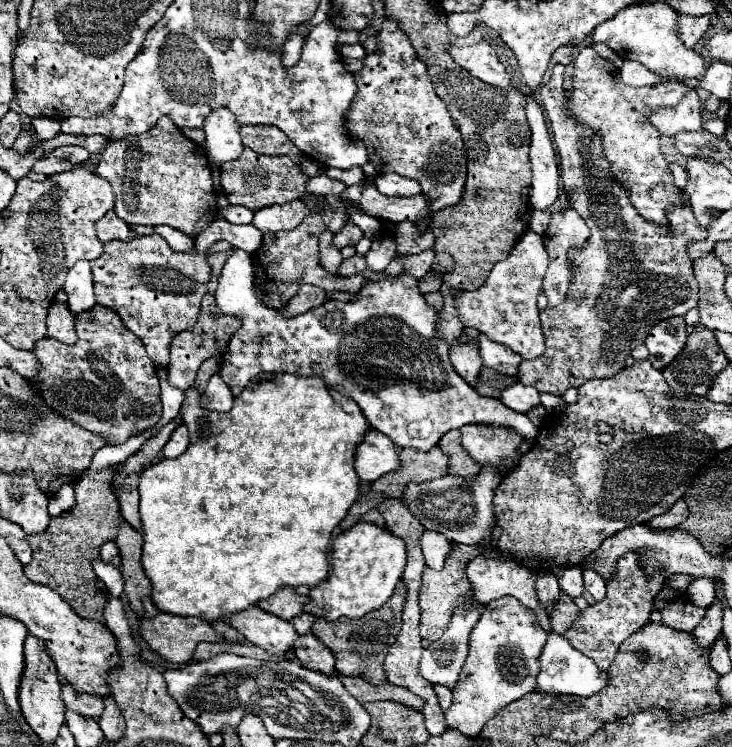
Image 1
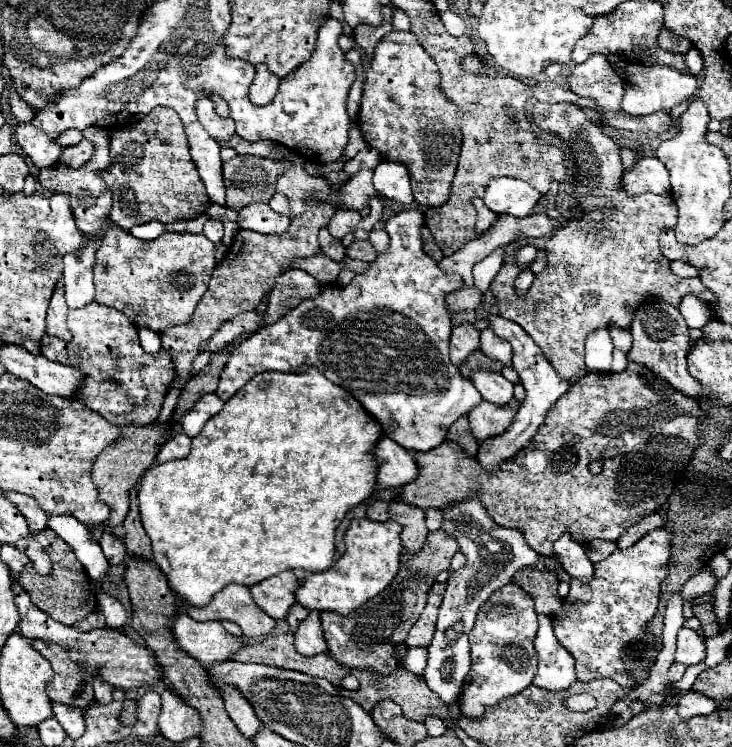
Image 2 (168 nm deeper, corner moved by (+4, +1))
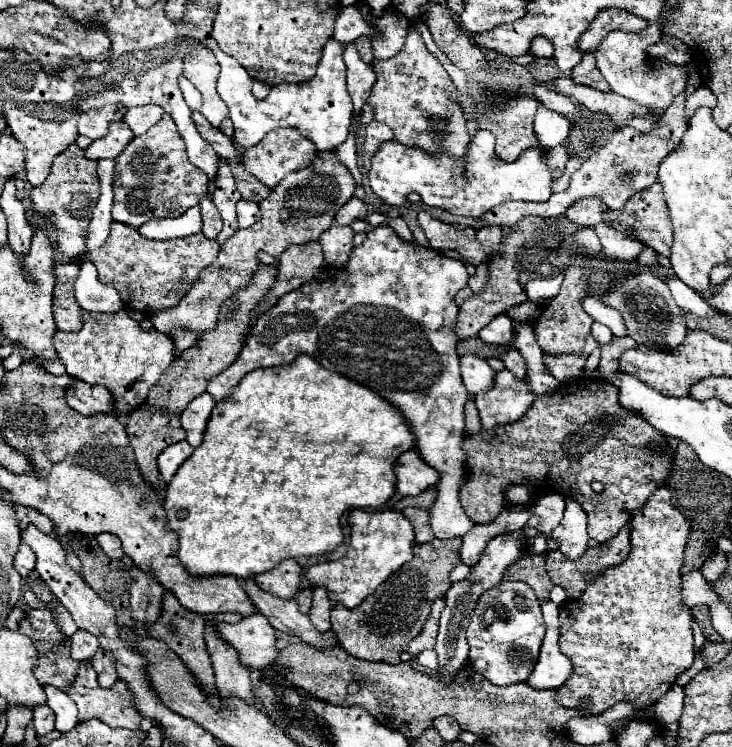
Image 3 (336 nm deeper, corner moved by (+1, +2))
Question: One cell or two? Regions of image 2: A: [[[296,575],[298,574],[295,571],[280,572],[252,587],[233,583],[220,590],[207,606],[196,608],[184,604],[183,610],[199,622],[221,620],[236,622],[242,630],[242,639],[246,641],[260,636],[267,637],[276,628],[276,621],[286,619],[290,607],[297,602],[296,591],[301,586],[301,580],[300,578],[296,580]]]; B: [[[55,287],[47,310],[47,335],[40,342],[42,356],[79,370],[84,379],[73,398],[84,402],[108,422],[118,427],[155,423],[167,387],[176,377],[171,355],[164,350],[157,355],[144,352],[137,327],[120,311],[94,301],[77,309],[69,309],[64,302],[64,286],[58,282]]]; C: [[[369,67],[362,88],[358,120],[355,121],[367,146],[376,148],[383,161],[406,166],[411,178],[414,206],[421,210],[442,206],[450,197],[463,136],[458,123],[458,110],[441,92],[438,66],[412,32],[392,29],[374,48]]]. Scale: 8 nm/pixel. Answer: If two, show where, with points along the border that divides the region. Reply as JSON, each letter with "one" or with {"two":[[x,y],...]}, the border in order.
{"A":{"two":[[249,587],[252,600],[276,620]]},"B":{"two":[[69,309],[66,325],[71,338],[65,340],[47,335]]},"C":"one"}

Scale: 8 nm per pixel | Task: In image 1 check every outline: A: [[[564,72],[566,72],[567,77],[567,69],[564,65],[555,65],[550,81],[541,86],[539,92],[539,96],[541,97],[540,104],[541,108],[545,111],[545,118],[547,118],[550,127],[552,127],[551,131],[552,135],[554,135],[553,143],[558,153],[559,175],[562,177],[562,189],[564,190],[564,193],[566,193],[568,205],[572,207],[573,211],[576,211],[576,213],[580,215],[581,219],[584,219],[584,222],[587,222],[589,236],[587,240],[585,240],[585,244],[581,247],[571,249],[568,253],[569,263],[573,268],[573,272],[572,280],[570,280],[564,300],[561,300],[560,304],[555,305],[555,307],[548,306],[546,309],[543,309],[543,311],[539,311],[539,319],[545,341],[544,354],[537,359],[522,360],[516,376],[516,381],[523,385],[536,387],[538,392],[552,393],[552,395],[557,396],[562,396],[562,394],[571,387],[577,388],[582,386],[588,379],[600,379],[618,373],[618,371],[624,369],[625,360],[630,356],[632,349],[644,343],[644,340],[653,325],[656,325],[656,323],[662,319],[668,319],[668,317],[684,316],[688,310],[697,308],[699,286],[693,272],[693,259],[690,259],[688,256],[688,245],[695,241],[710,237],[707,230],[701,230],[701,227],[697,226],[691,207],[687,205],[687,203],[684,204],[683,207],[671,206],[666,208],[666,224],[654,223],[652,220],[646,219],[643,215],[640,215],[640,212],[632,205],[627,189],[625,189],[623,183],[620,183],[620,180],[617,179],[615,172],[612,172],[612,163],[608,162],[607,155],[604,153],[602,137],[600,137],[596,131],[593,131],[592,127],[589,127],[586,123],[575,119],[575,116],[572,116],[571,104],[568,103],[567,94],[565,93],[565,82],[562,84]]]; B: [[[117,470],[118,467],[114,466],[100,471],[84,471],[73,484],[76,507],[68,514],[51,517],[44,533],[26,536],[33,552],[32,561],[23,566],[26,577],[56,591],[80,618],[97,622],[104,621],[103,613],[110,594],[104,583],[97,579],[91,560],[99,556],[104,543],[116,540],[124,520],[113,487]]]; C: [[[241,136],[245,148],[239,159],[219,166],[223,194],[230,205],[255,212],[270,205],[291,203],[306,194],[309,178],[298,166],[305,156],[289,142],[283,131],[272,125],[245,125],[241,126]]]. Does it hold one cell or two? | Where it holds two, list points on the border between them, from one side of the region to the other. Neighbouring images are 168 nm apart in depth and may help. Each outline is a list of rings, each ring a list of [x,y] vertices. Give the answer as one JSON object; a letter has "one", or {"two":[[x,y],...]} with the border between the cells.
{"A":"one","B":"one","C":{"two":[[245,147],[247,146],[262,154],[286,155],[297,166]]}}

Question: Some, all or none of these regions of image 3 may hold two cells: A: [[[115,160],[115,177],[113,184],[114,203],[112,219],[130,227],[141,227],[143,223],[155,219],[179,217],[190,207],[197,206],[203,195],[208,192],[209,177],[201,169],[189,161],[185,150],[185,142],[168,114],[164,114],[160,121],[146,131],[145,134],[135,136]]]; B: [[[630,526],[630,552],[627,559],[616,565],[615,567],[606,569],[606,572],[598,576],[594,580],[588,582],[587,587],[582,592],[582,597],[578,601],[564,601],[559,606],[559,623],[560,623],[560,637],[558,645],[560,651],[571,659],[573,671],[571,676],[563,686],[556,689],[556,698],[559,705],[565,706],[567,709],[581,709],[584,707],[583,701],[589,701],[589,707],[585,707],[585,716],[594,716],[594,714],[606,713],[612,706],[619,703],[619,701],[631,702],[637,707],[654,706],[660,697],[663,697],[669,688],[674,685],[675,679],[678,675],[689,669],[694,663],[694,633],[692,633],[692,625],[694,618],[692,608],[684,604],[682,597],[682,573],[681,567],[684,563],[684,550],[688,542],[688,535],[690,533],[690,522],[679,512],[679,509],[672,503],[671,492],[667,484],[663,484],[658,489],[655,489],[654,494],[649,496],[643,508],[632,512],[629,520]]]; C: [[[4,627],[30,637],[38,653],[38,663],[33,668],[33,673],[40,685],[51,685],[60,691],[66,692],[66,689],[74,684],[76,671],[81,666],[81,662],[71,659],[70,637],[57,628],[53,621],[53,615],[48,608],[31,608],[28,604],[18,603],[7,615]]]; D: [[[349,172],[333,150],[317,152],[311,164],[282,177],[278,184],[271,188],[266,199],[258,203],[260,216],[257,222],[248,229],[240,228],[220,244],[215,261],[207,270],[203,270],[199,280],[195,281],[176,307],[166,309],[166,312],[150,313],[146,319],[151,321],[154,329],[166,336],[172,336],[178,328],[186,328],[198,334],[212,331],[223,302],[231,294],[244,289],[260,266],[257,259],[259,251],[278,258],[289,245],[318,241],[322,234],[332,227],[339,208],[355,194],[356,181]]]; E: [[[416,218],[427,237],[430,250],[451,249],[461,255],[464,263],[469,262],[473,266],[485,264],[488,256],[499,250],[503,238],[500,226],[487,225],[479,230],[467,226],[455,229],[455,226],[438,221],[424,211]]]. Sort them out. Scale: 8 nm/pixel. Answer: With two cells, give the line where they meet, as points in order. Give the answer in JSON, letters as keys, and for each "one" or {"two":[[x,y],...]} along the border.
{"A":"one","B":"one","C":"one","D":"one","E":{"two":[[476,230],[476,239],[488,255]]}}

